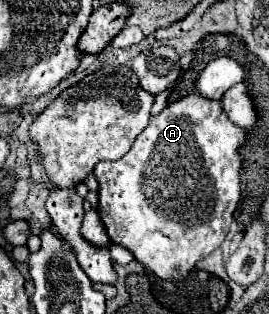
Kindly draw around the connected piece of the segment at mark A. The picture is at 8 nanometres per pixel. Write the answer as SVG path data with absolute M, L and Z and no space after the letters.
M189 94L165 106L151 118L149 126L137 136L133 148L121 160L101 160L95 164L93 174L99 182L97 212L111 242L127 248L139 264L161 280L185 280L199 260L221 246L229 232L241 196L239 148L243 142L245 130L223 114L219 100Z

